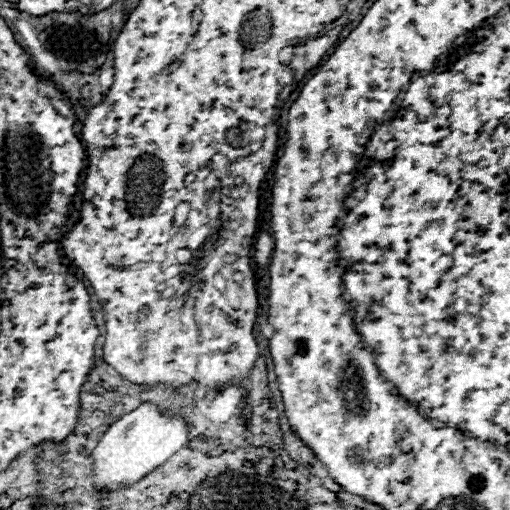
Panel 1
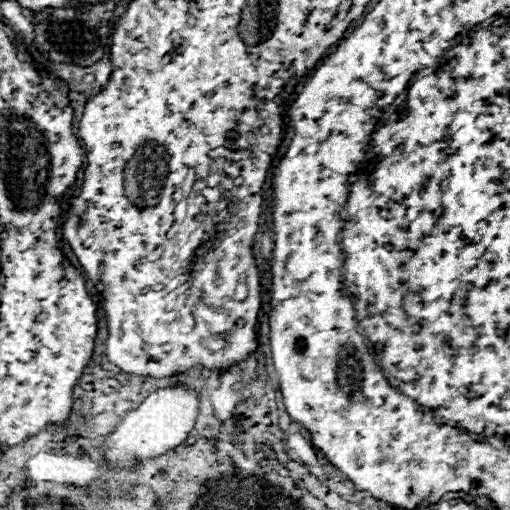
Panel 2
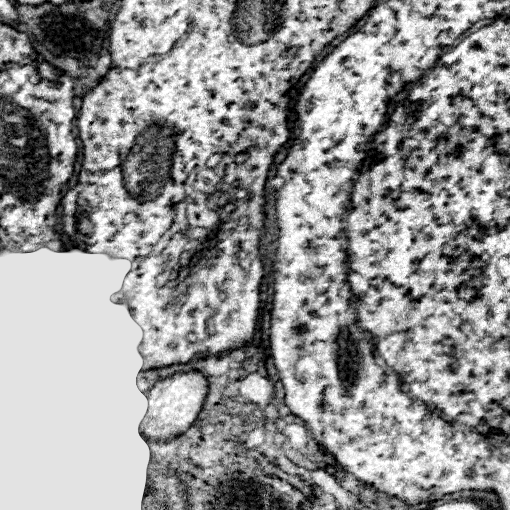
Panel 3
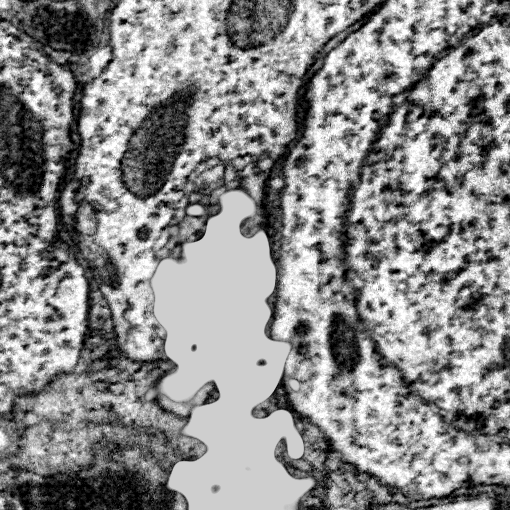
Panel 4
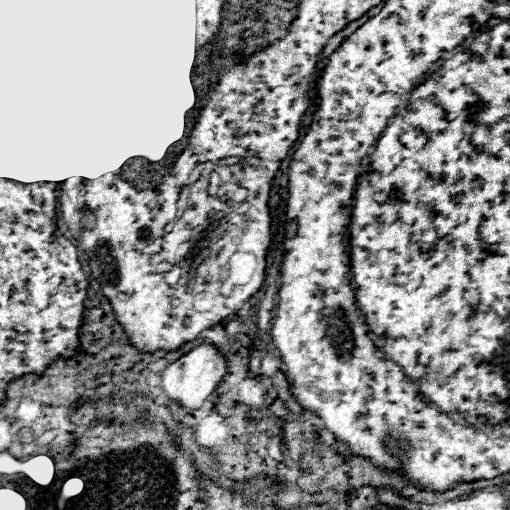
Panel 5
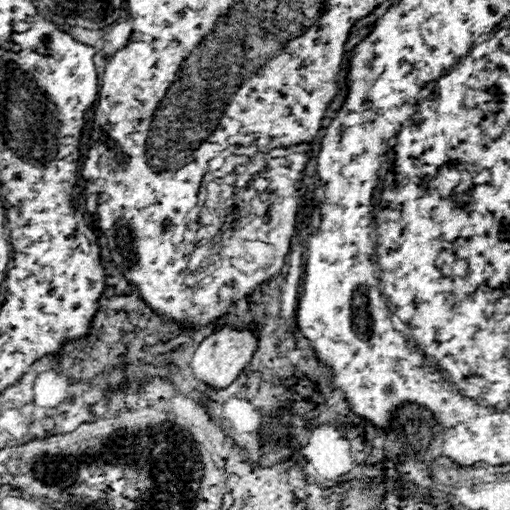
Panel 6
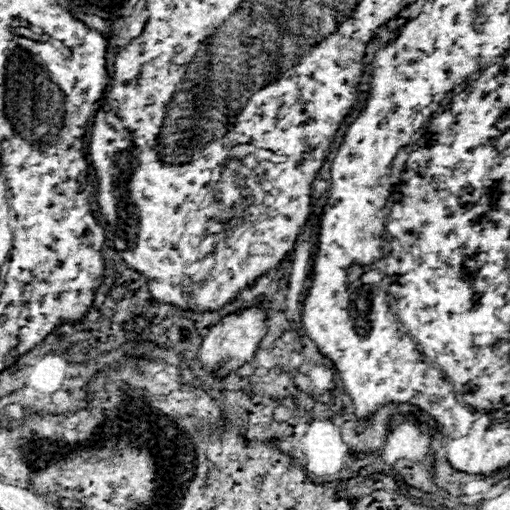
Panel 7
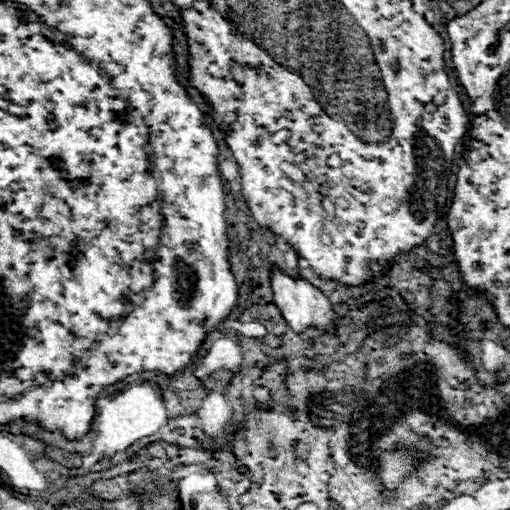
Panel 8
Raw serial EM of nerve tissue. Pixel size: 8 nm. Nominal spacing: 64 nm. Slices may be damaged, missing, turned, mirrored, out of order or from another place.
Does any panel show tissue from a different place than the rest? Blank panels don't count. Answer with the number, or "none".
none

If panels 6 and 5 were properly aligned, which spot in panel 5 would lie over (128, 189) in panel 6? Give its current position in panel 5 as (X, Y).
(106, 199)

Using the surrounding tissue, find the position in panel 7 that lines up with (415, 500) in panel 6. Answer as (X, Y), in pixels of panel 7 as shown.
(407, 509)

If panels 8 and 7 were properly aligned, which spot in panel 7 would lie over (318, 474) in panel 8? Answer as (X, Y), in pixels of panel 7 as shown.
(220, 492)

